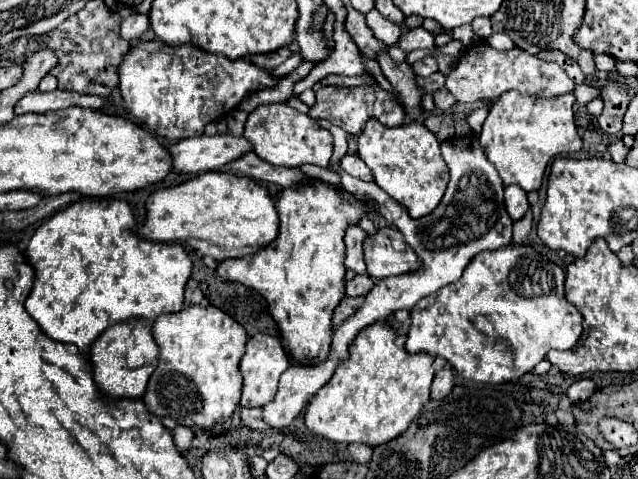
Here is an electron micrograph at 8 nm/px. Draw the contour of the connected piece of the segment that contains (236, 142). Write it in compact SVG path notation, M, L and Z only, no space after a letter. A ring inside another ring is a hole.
M202 135L180 139L168 147L172 157L172 167L180 173L204 173L218 171L224 163L252 151L252 145L244 137L222 135Z

